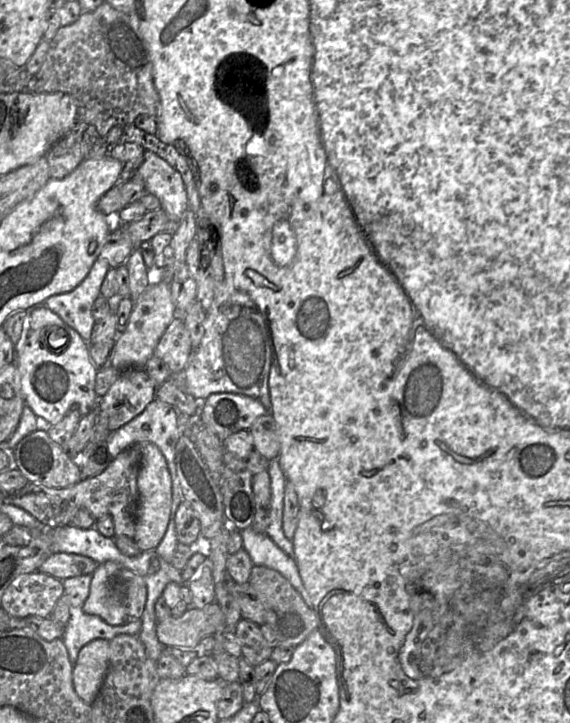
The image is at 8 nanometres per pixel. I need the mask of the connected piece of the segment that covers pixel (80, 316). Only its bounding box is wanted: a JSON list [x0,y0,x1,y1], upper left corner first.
[41,258,110,342]

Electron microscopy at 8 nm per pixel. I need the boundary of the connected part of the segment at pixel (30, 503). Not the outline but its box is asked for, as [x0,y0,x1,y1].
[5,446,141,538]

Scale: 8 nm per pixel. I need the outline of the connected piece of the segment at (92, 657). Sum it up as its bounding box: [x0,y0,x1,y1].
[73,638,110,705]

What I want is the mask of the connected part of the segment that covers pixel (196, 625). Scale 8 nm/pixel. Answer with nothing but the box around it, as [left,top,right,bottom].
[156,601,226,650]

